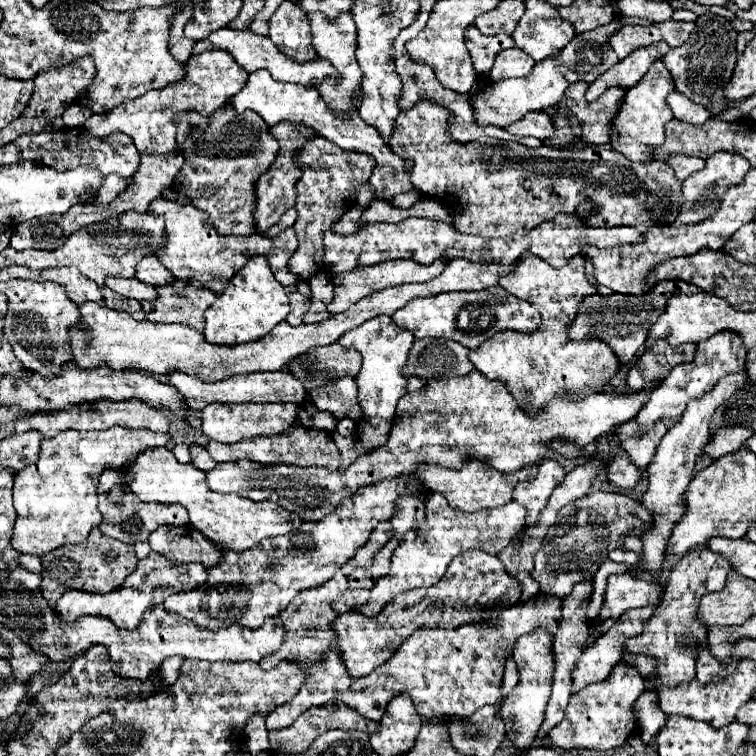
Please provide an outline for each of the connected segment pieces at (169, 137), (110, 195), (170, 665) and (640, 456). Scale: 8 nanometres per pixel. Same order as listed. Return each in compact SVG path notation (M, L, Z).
M207 50L189 58L187 76L183 80L177 80L175 84L169 84L163 90L147 92L141 98L127 100L109 112L93 114L85 122L85 130L95 138L123 132L133 138L141 156L143 154L169 154L177 148L173 118L183 110L197 110L199 114L213 114L217 108L225 104L229 96L233 96L247 84L247 76L249 74L243 72L243 68L233 60L229 52Z
M109 174L105 176L105 182L99 186L95 200L91 200L91 204L95 206L107 206L111 204L123 190L127 190L129 186L129 178L117 176L117 174Z
M173 656L171 660L167 660L165 664L163 664L163 678L165 678L165 682L170 686L171 682L175 682L177 678L179 678L179 668L181 668L181 664L183 664L183 658L179 658L179 656Z
M631 422L619 426L617 430L623 432L623 436L627 436L627 440L623 440L623 448L625 448L629 460L637 468L647 468L647 464L655 456L655 448L657 448L659 440L667 434L667 426L663 422L655 424L655 428L651 428L651 432L643 434L643 436L635 436L635 424L631 424Z

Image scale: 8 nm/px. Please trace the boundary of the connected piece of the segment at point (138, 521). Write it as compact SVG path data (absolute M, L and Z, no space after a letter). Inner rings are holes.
M107 470L107 480L105 482L99 482L99 512L103 514L103 522L99 524L99 530L113 538L113 540L119 540L119 542L125 542L125 544L135 544L139 540L147 540L147 536L157 530L159 526L183 526L183 524L189 524L189 516L187 516L187 510L179 504L151 504L151 502L141 502L131 490L127 490L125 498L121 504L111 504L107 498L105 498L105 492L109 492L115 484L121 484L121 478L119 478L119 470Z

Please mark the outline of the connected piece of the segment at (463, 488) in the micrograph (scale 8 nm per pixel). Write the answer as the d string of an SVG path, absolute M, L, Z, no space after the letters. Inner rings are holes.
M465 458L463 466L459 470L443 468L437 464L419 464L415 468L413 476L417 476L421 480L421 484L427 486L431 492L443 494L453 508L459 508L463 512L475 512L479 508L495 508L495 506L509 504L515 484L523 482L523 480L533 480L537 476L537 464L531 464L531 468L521 468L515 474L507 474L507 472L497 472L491 466L487 466L475 458L469 458L469 460Z

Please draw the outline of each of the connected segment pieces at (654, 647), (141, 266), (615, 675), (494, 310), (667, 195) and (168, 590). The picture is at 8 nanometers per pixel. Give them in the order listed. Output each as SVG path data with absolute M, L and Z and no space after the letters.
M697 548L697 550L691 550L691 552L683 554L681 560L671 570L669 582L665 586L663 600L657 606L655 614L645 622L645 628L639 636L635 636L635 638L631 638L623 644L623 650L631 652L631 654L655 656L659 660L657 680L661 680L661 682L657 682L657 684L681 684L681 682L687 682L687 680L695 678L695 652L693 652L693 646L703 644L707 640L707 626L703 626L703 624L699 624L699 620L695 620L695 608L699 606L699 596L703 596L707 592L717 592L719 588L723 588L729 570L731 570L731 566L727 564L727 560L719 560L719 556L715 556L715 552L707 552L707 548Z
M145 256L137 264L135 278L139 278L141 282L147 282L151 286L159 286L159 284L173 282L171 272L167 272L167 268L163 268L163 264L159 264L159 260L155 256Z
M623 662L617 664L607 680L589 684L587 688L569 698L569 704L565 708L565 718L545 736L545 740L561 750L587 748L587 750L607 752L623 746L635 728L633 704L643 690L645 690L645 680L639 676L639 672L635 672L635 668Z
M501 286L479 292L443 292L431 298L415 298L399 308L391 318L397 326L407 328L415 338L449 338L467 348L477 348L501 330L531 332L541 324L539 314L529 302L509 294Z
M419 100L411 110L401 110L395 128L389 136L389 146L399 156L413 162L411 182L423 194L447 198L449 204L457 204L457 216L453 225L459 232L477 234L485 238L507 238L511 234L523 234L541 222L553 220L557 214L577 216L577 206L591 202L595 208L585 216L577 216L587 226L633 226L639 232L661 224L671 224L675 220L675 210L671 210L671 187L680 187L673 169L667 162L631 162L623 154L605 146L585 146L585 148L527 148L517 142L505 142L497 138L483 138L477 142L461 144L449 134L451 112L433 100Z
M163 556L163 562L159 566L161 566L161 570L149 566L147 574L139 574L136 568L119 588L107 592L107 594L99 594L99 592L91 594L91 592L83 592L83 590L69 590L55 604L55 610L59 614L63 614L65 620L77 620L83 614L95 614L95 616L111 618L119 628L135 630L137 622L141 620L143 612L149 606L164 602L171 594L201 587L207 579L207 570L199 563L175 564Z

